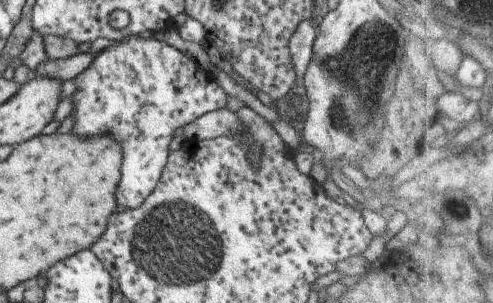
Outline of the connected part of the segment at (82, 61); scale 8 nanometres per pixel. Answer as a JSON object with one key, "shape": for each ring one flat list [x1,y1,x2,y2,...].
{"shape":[[103,50,95,53,90,51,79,53,76,56,64,60,48,59,32,72,32,76,45,76,61,80,62,82,68,79,75,79,93,63,95,58,100,55,102,51]]}

